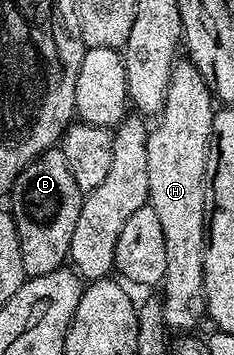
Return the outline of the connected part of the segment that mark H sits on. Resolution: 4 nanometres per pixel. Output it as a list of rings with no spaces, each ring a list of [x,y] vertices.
[[[182,59],[175,64],[168,89],[166,91],[166,98],[162,104],[162,112],[157,114],[156,121],[158,126],[149,130],[149,137],[147,139],[148,149],[148,204],[156,211],[156,216],[160,219],[160,228],[164,231],[164,251],[166,252],[166,279],[160,286],[160,300],[163,307],[163,319],[167,330],[182,329],[178,331],[194,331],[198,325],[198,320],[204,317],[206,313],[206,292],[204,291],[204,255],[206,254],[206,238],[208,236],[208,166],[210,164],[210,147],[214,132],[212,131],[212,123],[214,122],[214,114],[216,112],[216,101],[212,96],[210,89],[206,86],[206,80],[200,75],[200,71],[196,69],[193,62],[189,59]]]

